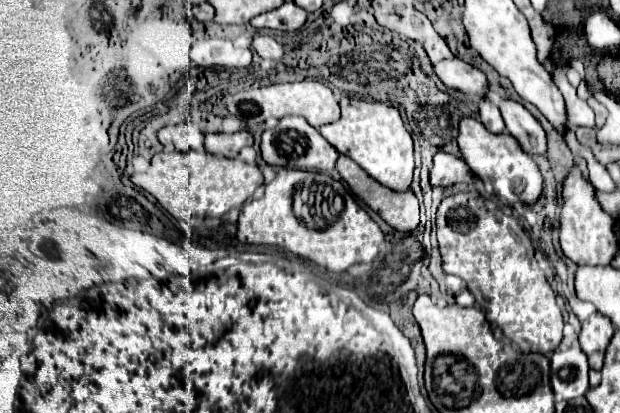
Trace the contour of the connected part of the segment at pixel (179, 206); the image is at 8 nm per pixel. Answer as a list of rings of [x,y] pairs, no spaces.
[[[160,152],[152,158],[148,172],[134,174],[132,182],[150,192],[174,218],[188,220],[192,216],[220,218],[230,208],[240,208],[264,178],[256,164],[246,164],[242,160],[218,158],[208,152]]]

